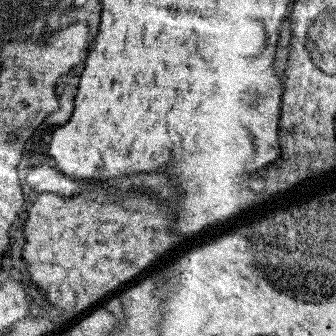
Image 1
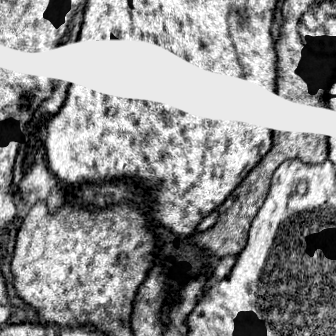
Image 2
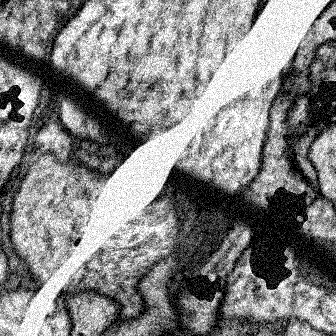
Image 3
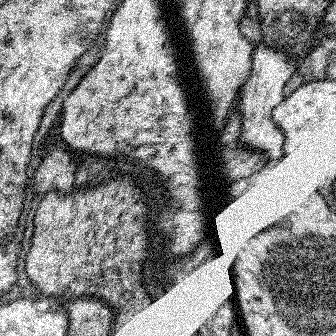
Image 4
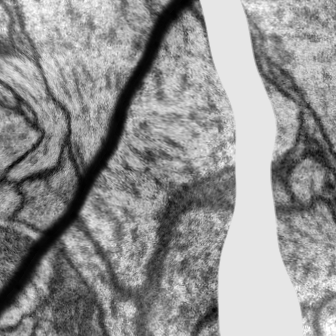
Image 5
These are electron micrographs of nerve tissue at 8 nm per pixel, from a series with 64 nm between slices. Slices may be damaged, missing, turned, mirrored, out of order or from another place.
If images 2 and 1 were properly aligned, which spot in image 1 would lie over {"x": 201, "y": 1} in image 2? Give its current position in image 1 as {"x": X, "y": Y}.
{"x": 215, "y": 50}

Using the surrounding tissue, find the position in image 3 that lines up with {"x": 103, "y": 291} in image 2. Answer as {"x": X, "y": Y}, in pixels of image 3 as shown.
{"x": 121, "y": 256}

